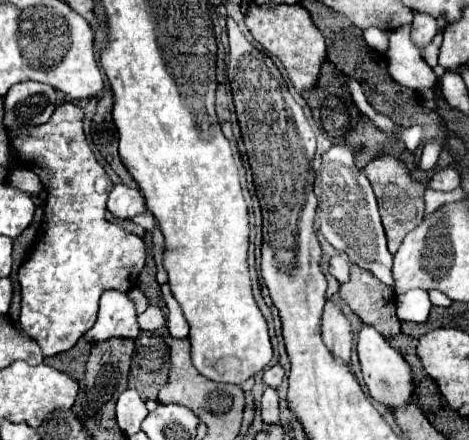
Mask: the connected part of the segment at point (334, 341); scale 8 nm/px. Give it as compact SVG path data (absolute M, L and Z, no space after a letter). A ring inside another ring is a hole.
M327 300L323 316L321 316L321 332L325 346L341 360L349 362L349 354L353 348L353 328L351 322L345 318L339 304Z

